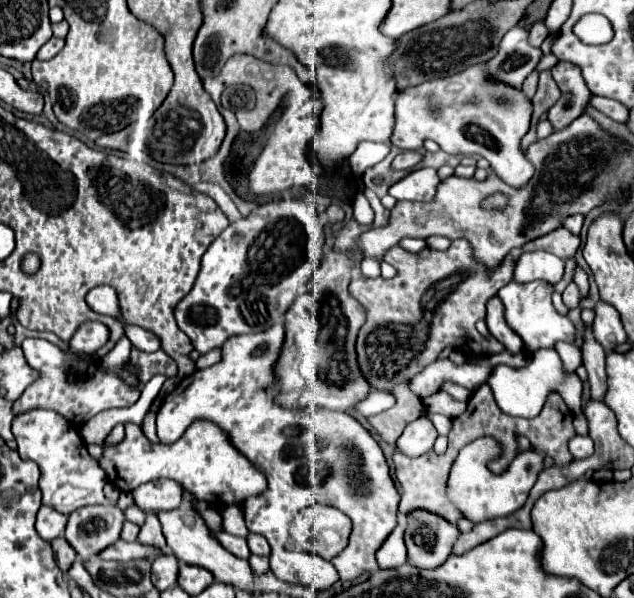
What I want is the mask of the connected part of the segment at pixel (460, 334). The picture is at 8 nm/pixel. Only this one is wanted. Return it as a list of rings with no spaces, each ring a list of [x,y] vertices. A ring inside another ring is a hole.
[[[558,227],[552,233],[526,243],[524,247],[510,251],[498,269],[492,269],[490,273],[486,273],[484,265],[478,265],[478,261],[474,261],[472,251],[462,251],[462,241],[452,241],[448,251],[434,251],[426,247],[416,255],[400,247],[392,247],[384,255],[384,261],[398,269],[398,275],[394,279],[368,279],[362,275],[352,279],[348,287],[350,295],[354,295],[368,313],[368,319],[362,325],[356,343],[360,371],[374,389],[388,389],[396,395],[396,407],[370,417],[370,423],[386,443],[394,443],[404,427],[422,415],[422,401],[408,389],[408,381],[426,365],[436,361],[436,357],[448,345],[476,357],[480,353],[494,355],[504,351],[502,343],[498,343],[494,337],[486,339],[476,331],[476,321],[484,319],[488,299],[492,299],[500,287],[512,281],[512,271],[520,253],[544,249],[558,255],[560,259],[570,259],[574,257],[578,245],[580,237],[572,235],[564,227]]]

